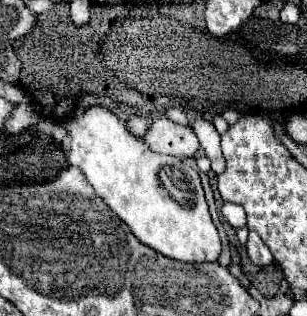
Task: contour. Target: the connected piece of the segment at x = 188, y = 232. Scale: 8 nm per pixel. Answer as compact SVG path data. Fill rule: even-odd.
M105 106L71 112L63 128L69 136L67 162L77 166L97 196L131 228L145 246L183 262L215 262L221 252L217 228L211 220L199 172L185 168L179 158L161 156L133 136L125 120Z

